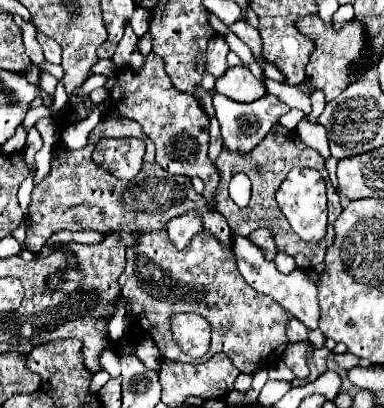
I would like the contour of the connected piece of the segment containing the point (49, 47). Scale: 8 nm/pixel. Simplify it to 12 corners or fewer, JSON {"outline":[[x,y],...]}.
{"outline":[[37,31],[37,40],[43,47],[49,63],[61,63],[61,47],[57,41]]}

